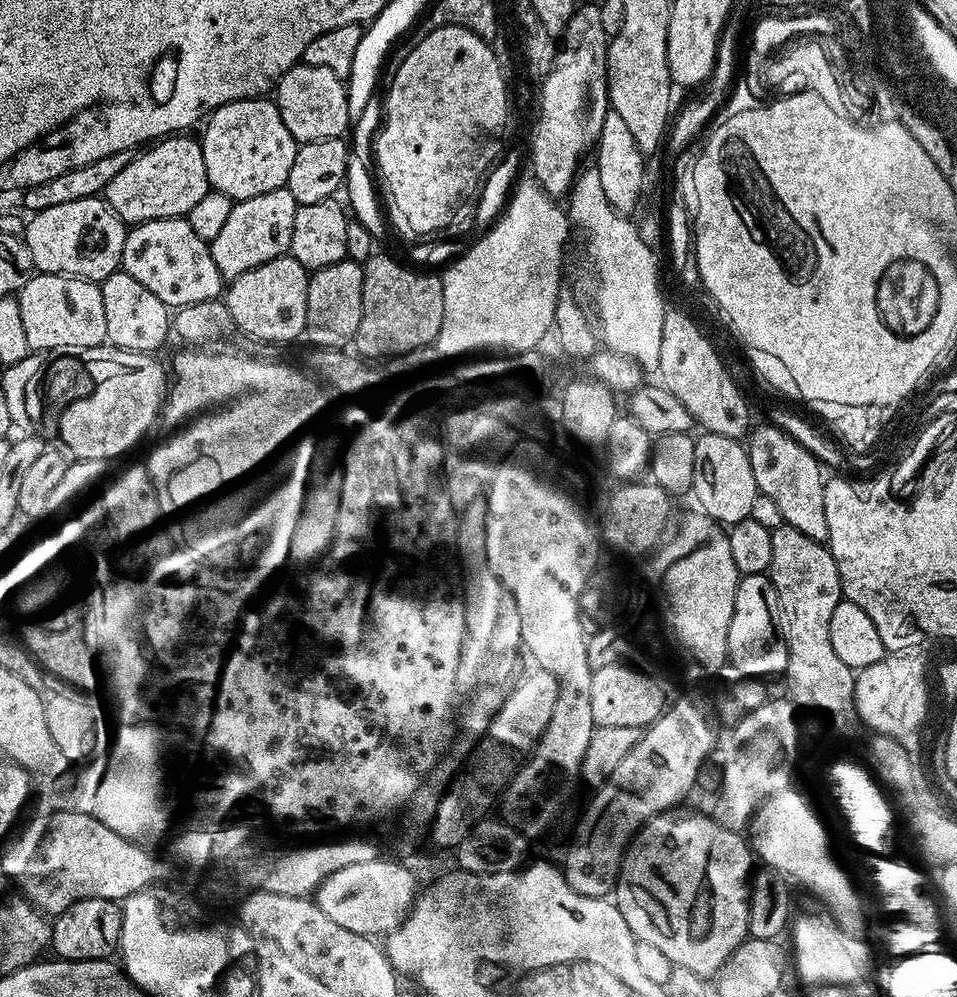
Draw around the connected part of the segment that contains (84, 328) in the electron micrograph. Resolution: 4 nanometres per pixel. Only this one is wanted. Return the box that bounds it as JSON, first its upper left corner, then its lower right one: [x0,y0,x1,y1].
[18,272,107,353]

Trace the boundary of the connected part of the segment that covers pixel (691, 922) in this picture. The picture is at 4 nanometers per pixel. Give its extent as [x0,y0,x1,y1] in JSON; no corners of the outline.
[614,810,754,978]

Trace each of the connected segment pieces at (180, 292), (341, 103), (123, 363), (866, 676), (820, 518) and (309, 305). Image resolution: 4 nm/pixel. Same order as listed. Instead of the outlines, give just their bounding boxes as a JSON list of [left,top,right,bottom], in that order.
[[120,216,226,310],[274,62,350,142],[58,348,170,461],[855,654,928,740],[746,422,829,543],[306,258,364,348]]

